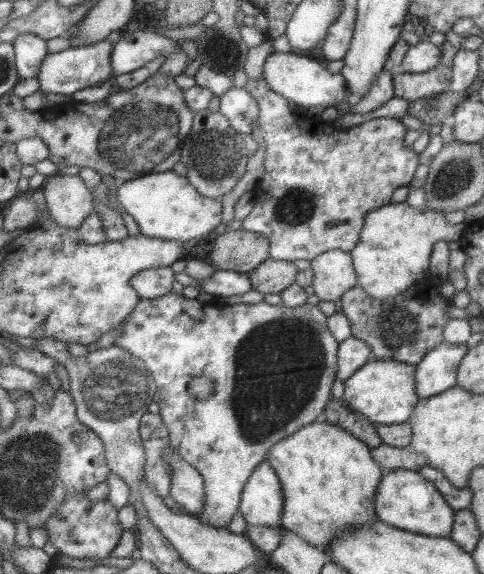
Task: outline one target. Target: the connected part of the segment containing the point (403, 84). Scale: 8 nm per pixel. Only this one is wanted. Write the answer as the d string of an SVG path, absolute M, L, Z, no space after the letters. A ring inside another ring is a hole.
M444 40L441 44L441 60L434 69L424 73L392 73L393 95L407 102L436 97L449 87L453 56L458 49Z

